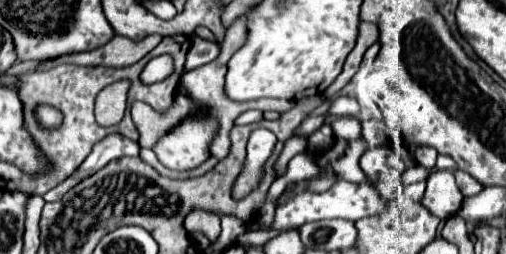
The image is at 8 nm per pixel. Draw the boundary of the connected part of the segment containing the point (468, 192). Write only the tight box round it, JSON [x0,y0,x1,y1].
[452,168,484,196]

